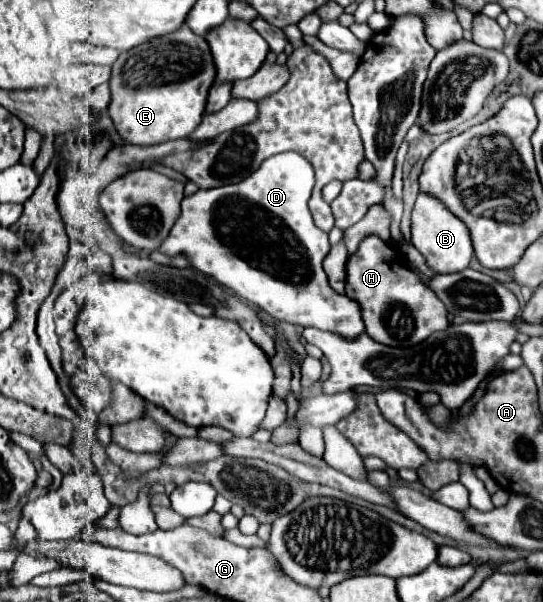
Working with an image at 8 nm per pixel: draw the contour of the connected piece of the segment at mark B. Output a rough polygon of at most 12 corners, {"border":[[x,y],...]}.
{"border":[[417,197],[411,243],[435,273],[473,257],[469,231],[441,201]]}

